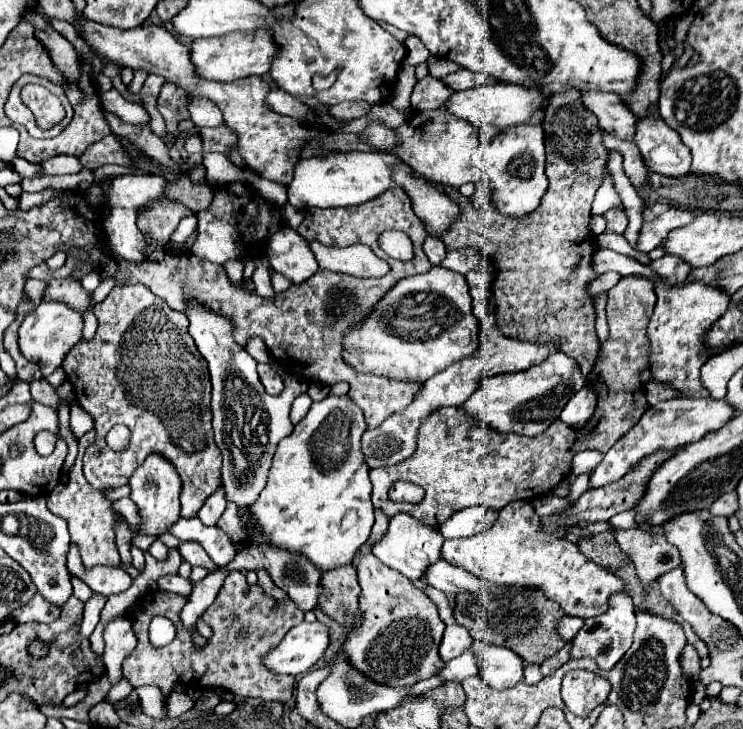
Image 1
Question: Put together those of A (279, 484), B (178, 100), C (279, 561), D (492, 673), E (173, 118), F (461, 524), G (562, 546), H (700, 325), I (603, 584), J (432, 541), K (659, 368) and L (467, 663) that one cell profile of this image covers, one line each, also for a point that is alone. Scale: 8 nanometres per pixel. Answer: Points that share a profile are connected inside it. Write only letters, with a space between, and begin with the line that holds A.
A
B E
C
D
F
G I
H K
J
L

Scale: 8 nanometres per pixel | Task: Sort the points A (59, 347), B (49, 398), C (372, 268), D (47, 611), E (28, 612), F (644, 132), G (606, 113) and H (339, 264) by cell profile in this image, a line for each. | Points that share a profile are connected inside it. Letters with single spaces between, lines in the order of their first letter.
A
B
C H
D E
F
G

